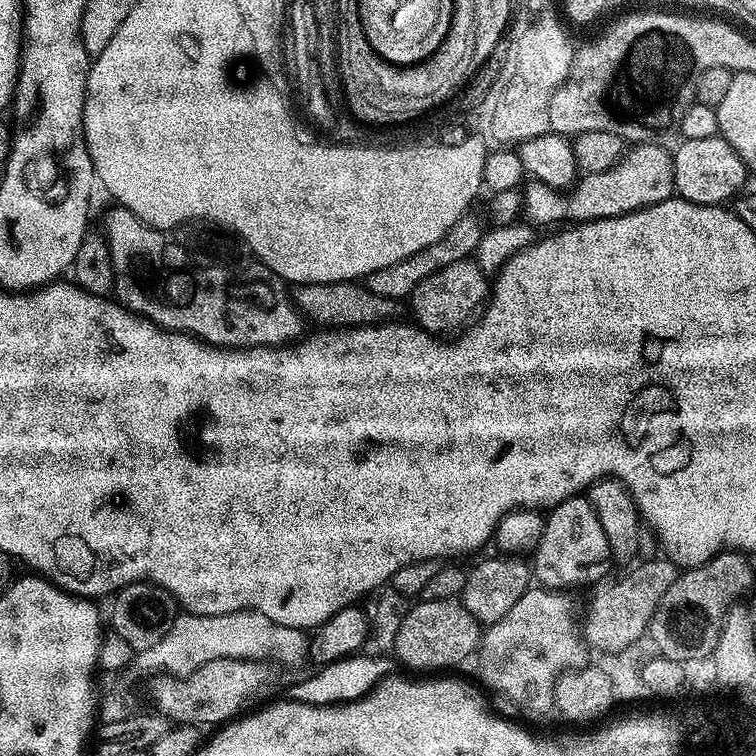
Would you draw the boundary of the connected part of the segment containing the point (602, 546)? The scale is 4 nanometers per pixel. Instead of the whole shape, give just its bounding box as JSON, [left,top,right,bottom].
[534,494,612,590]

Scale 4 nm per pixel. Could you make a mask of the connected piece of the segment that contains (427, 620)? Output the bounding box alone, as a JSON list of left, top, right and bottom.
[394,599,482,668]

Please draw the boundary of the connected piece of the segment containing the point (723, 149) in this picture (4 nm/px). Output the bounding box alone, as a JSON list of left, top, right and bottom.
[671,134,746,204]

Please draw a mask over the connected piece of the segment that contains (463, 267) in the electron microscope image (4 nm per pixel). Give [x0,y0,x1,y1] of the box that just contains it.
[410,259,489,334]

